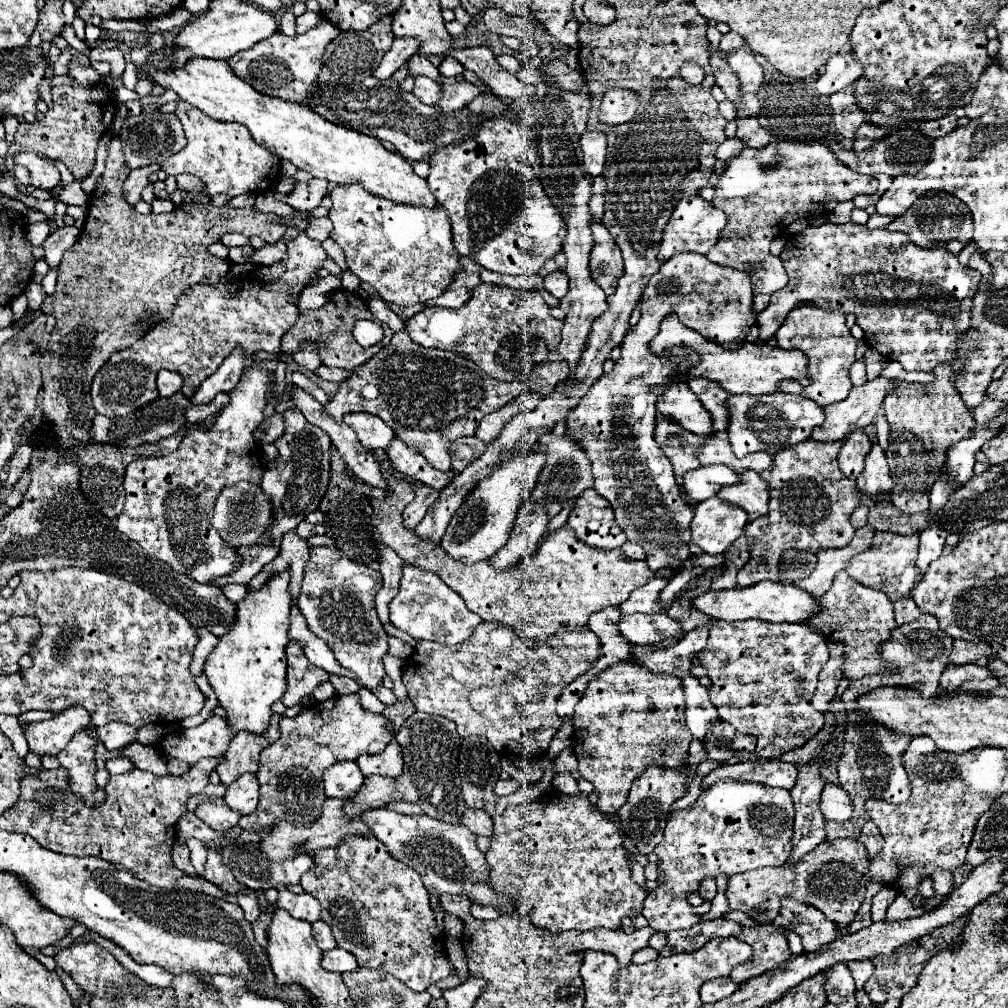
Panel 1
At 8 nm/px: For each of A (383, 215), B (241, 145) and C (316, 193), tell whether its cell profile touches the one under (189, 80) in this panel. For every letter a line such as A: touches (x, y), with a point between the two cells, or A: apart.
A: touches (384, 197)
B: touches (232, 122)
C: touches (324, 179)

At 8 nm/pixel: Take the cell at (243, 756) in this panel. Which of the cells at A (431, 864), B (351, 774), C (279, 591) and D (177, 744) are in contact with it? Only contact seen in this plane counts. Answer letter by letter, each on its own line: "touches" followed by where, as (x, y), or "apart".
A: apart
B: apart
C: touches (258, 734)
D: touches (228, 744)

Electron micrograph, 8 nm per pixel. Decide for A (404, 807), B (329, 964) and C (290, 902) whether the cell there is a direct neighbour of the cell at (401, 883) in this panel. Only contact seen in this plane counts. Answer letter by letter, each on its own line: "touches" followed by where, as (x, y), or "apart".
A: apart
B: touches (350, 953)
C: touches (317, 900)

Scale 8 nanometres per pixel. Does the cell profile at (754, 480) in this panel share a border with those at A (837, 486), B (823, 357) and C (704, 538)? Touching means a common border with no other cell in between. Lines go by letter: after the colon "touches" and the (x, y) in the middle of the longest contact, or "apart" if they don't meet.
A: touches (768, 500)
B: apart
C: touches (734, 505)

